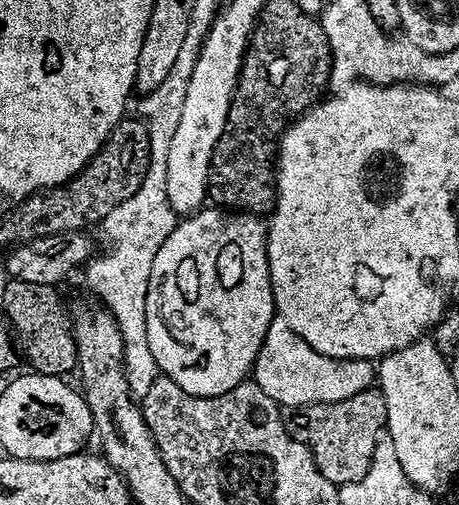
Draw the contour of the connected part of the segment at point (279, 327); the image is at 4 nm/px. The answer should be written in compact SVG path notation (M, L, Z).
M275 315L274 321L269 326L266 341L258 352L257 360L254 361L252 380L253 383L259 384L278 405L285 406L287 409L288 407L301 409L311 404L335 404L360 394L366 388L375 387L376 368L368 360L334 360L331 356L322 355L290 329L288 322L284 322L282 316Z

